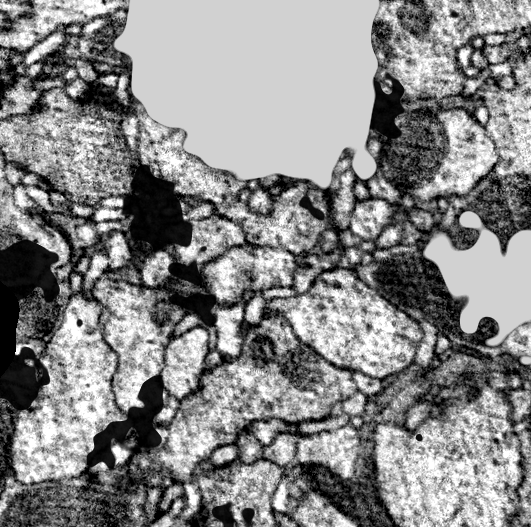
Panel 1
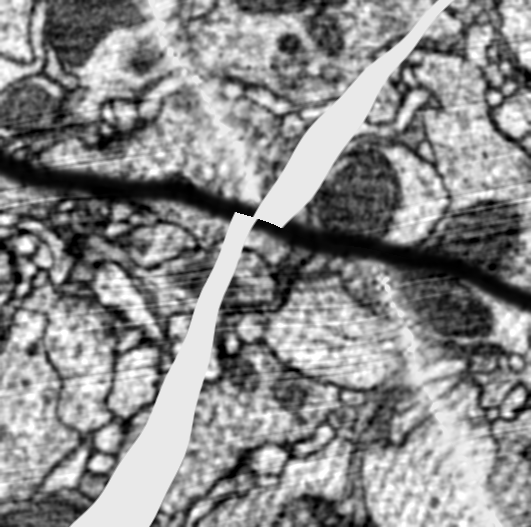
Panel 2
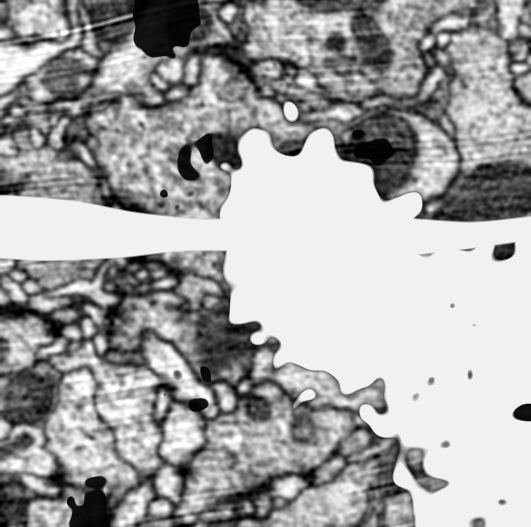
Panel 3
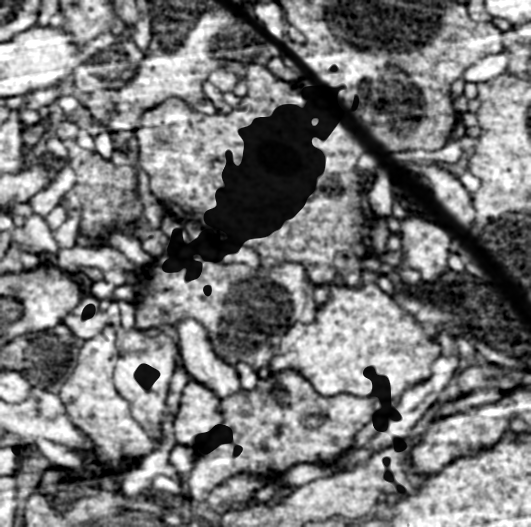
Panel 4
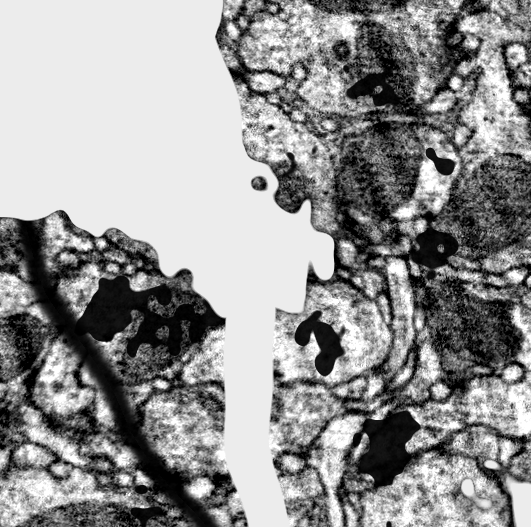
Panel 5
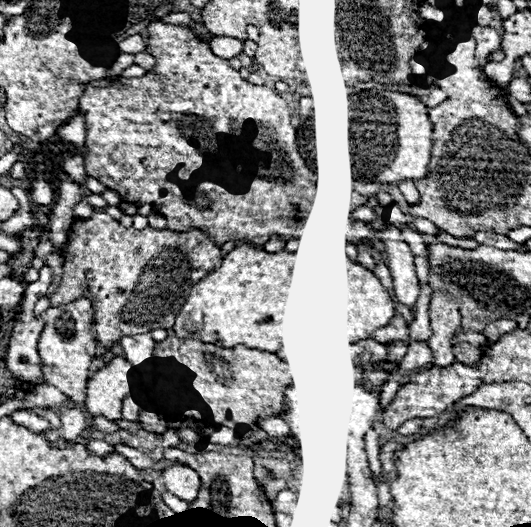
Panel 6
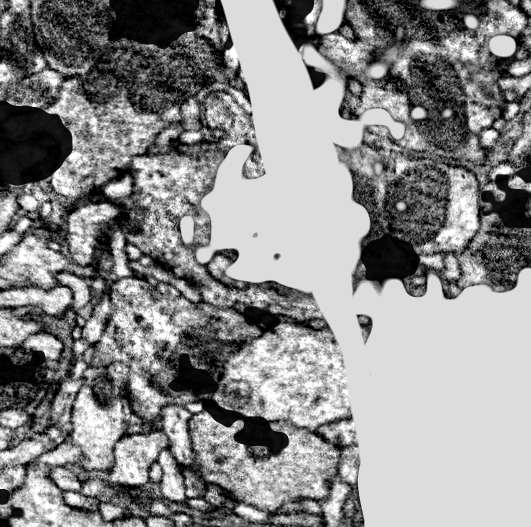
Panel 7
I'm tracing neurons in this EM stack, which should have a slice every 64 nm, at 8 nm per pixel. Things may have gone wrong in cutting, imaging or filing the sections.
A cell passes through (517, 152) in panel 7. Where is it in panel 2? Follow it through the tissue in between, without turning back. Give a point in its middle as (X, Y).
(494, 244)

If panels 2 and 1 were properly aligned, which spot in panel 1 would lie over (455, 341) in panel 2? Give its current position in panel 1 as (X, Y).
(477, 353)

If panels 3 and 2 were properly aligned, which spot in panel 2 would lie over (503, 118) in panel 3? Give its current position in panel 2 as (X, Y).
(486, 152)

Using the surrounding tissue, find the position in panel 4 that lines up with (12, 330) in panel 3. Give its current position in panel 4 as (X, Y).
(39, 286)

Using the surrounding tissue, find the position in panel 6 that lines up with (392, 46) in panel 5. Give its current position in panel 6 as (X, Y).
(370, 10)

